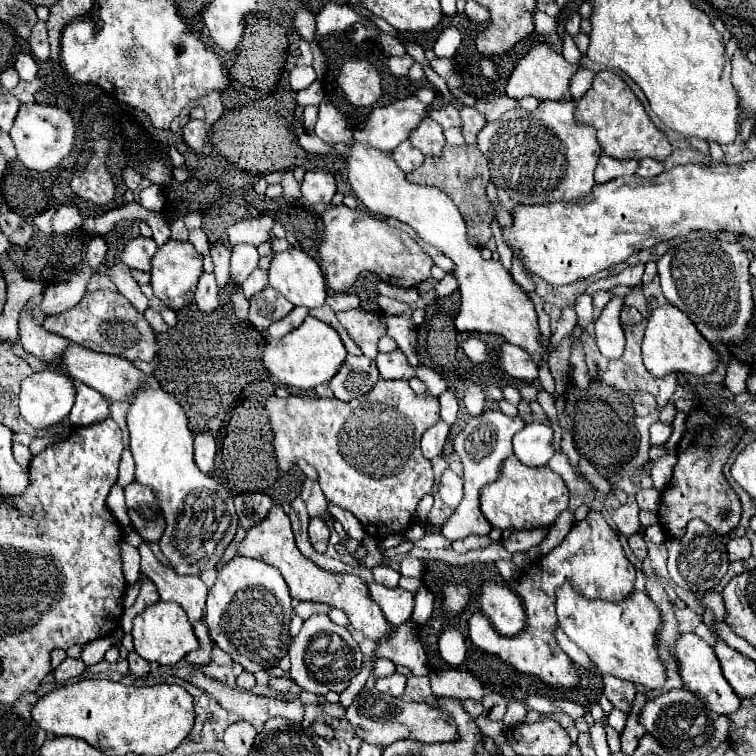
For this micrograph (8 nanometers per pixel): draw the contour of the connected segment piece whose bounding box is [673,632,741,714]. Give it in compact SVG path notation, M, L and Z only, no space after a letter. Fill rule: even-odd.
M681 632L681 634L677 636L673 656L675 656L675 660L677 660L683 686L685 686L689 692L693 692L697 698L701 698L709 710L713 710L713 712L717 712L717 714L731 714L731 712L735 712L735 710L739 708L741 698L733 692L733 688L731 688L729 682L725 680L713 648L711 648L703 638L699 638L699 636L693 634L693 632Z

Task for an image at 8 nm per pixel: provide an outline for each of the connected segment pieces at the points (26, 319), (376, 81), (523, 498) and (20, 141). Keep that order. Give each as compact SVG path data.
M23 306L21 314L19 314L19 340L27 352L37 356L41 362L49 364L51 370L55 370L53 364L59 362L61 352L69 344L69 340L65 340L63 336L57 336L57 334L45 330L39 322L35 322L35 318L27 306Z
M365 58L345 60L337 82L345 98L355 106L369 106L381 96L381 76Z
M509 456L501 464L501 476L493 484L481 488L481 512L493 528L499 530L523 530L533 526L551 526L555 518L567 508L569 492L559 474L547 466L531 468L521 464L515 456Z
M21 104L15 124L11 128L11 138L15 142L19 160L27 168L37 170L37 160L49 160L47 170L51 170L63 160L63 156L69 156L69 152L73 150L75 130L77 130L75 120L67 110L61 110L61 108L49 106L49 104Z

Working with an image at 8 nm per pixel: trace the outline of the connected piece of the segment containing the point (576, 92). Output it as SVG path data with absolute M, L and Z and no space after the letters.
M579 68L573 78L571 78L571 86L569 86L569 92L573 96L573 100L579 100L587 90L589 86L593 84L593 78L595 78L595 72L589 70L589 68Z

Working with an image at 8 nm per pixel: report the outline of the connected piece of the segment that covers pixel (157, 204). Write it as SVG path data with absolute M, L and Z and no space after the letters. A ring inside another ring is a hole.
M151 184L151 186L143 188L143 190L139 192L139 196L141 196L139 200L141 200L141 206L143 206L143 208L153 210L153 212L161 212L161 210L163 210L165 198L163 198L161 190L159 190L155 184Z

